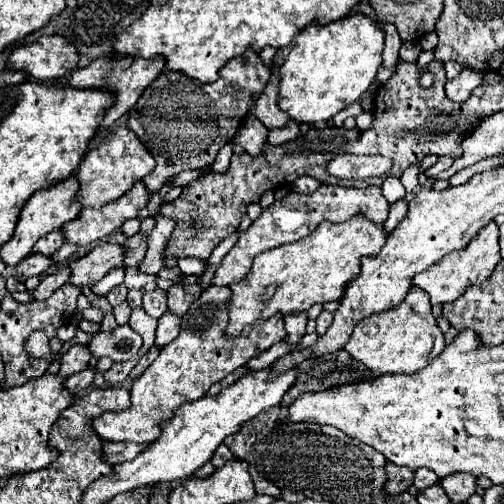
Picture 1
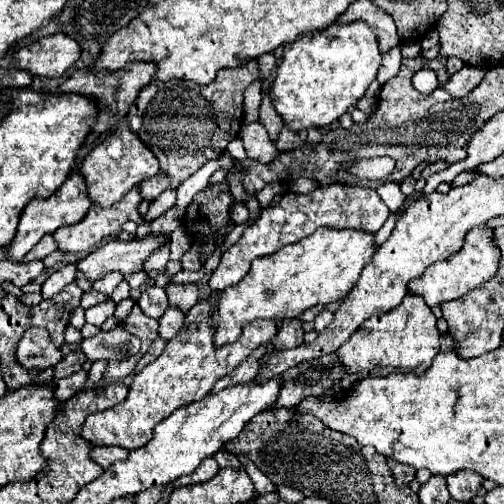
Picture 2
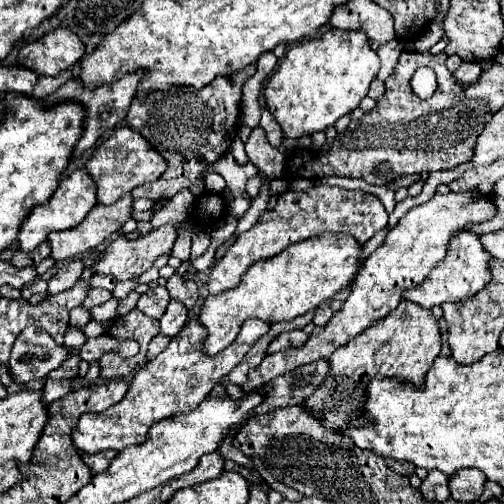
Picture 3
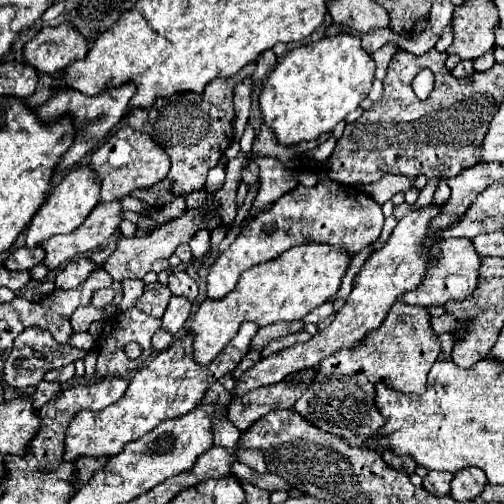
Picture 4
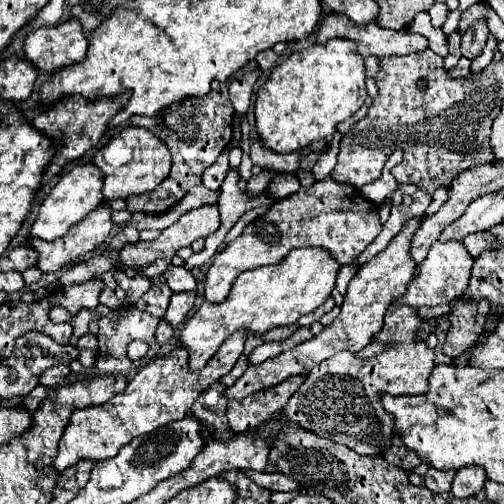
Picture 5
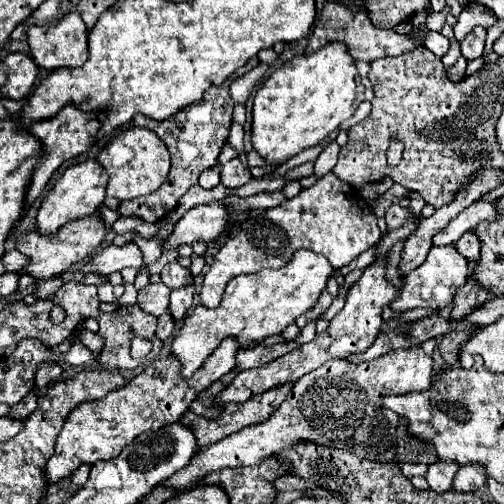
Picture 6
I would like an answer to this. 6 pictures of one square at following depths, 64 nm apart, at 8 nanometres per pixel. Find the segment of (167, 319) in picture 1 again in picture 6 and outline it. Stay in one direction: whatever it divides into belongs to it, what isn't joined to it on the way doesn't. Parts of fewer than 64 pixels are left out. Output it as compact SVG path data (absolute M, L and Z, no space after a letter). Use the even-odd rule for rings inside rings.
M184 286L184 290L172 290L170 294L170 312L176 320L182 320L190 310L194 300L194 286Z

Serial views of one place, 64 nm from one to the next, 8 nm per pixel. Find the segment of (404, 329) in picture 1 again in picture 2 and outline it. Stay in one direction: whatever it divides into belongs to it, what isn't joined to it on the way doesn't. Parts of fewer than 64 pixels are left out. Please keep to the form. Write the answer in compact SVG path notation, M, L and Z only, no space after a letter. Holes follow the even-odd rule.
M406 296L398 308L372 316L342 348L338 348L338 360L348 374L354 378L388 376L392 372L402 374L424 374L430 368L432 358L440 350L440 332L432 310L420 300L420 296Z

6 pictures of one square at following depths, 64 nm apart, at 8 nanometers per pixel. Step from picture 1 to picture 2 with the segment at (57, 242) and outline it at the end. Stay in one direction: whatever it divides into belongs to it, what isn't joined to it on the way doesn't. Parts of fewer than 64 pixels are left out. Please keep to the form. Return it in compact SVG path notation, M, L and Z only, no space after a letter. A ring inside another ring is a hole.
M48 234L48 236L44 236L24 258L22 258L22 262L32 262L32 260L44 260L48 254L52 254L56 250L56 242L54 242L54 238Z

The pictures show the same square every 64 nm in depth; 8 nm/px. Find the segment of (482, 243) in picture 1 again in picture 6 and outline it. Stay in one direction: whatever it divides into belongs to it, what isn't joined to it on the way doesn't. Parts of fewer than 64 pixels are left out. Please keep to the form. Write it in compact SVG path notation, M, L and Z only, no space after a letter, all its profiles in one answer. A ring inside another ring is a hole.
M452 244L450 246L432 246L424 264L404 276L400 294L396 300L392 300L390 308L394 312L406 312L412 308L442 310L444 306L448 306L452 302L456 290L462 284L466 284L466 276L468 276L468 262L464 256L460 256L456 252L456 248Z

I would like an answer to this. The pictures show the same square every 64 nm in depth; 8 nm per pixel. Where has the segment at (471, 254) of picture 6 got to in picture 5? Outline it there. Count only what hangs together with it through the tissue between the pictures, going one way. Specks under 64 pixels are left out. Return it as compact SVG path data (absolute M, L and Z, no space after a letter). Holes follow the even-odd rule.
M478 232L478 234L472 234L468 238L462 240L464 242L464 248L468 248L468 254L472 254L474 258L478 258L482 254L482 250L486 248L494 248L496 242L494 242L494 236L488 234L488 232Z

